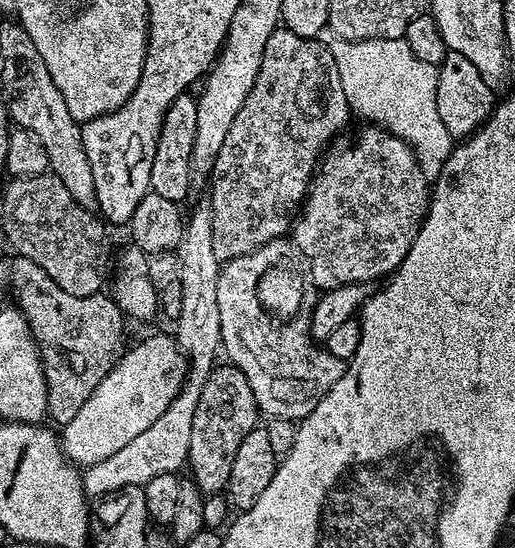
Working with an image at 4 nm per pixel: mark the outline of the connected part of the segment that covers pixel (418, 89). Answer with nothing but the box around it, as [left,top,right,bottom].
[326,36,454,179]

